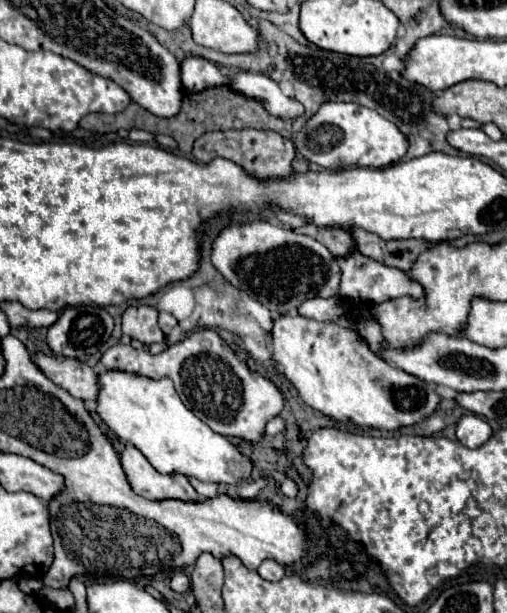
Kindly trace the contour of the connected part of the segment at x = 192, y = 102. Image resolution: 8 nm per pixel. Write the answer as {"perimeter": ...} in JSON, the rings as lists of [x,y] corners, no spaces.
{"perimeter":[[[224,85],[214,87],[214,89],[206,89],[202,93],[186,93],[180,113],[176,117],[170,117],[170,119],[164,119],[164,117],[160,119],[160,117],[152,115],[150,111],[142,109],[140,105],[132,103],[132,105],[128,105],[128,109],[124,109],[122,113],[116,113],[116,115],[88,113],[80,121],[80,127],[90,129],[90,131],[98,131],[98,133],[110,133],[110,131],[118,131],[118,129],[144,129],[144,131],[150,131],[150,133],[170,135],[178,141],[180,151],[184,155],[190,155],[194,141],[200,135],[208,133],[208,131],[228,131],[228,129],[254,127],[254,129],[270,129],[270,131],[276,131],[284,137],[292,135],[292,123],[288,119],[280,119],[280,117],[270,115],[256,99],[244,97],[242,93],[236,93],[236,91],[232,91],[230,87],[224,87]]]}

